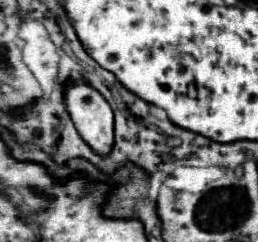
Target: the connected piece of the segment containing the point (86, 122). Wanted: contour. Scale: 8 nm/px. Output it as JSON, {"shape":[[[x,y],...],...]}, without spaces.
{"shape":[[[84,81],[70,83],[64,101],[80,137],[94,153],[108,155],[114,147],[114,113],[108,101]]]}

